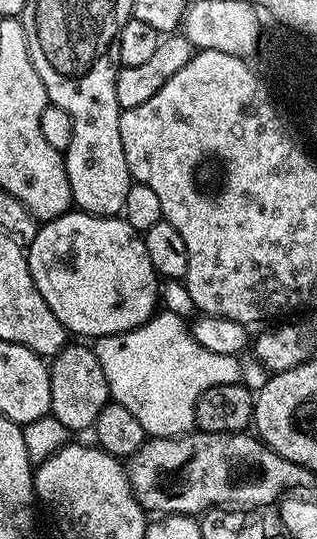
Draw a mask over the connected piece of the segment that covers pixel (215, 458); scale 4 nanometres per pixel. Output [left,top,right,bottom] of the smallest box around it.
[128,430,299,514]

